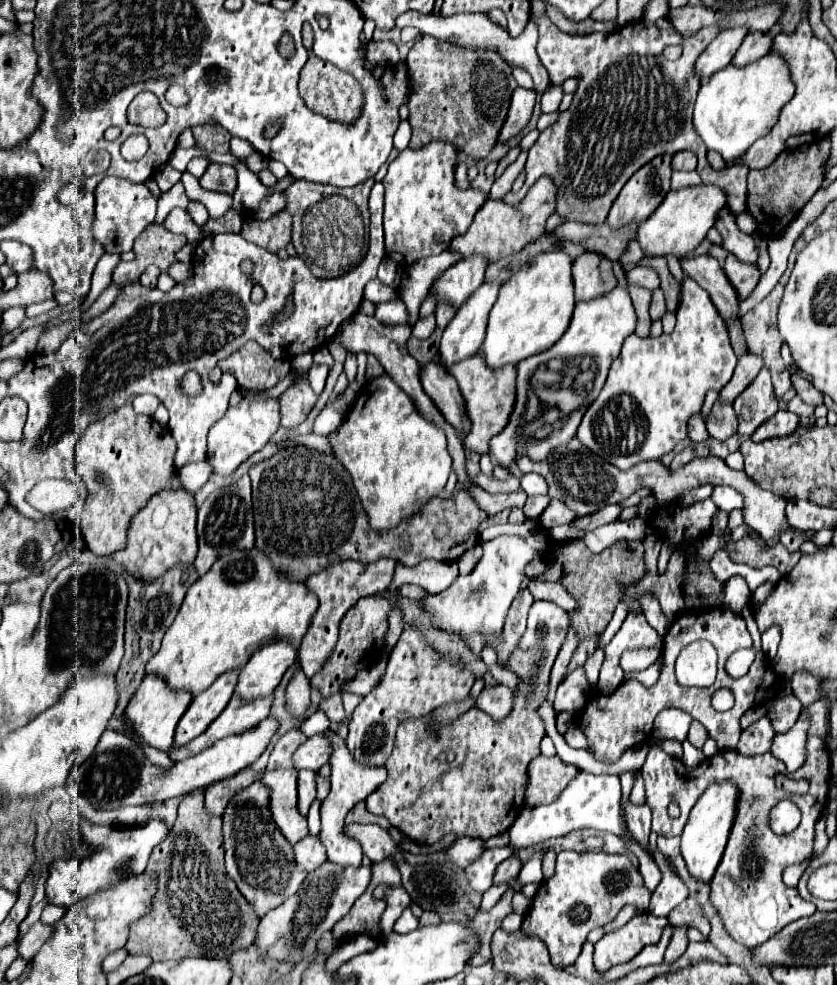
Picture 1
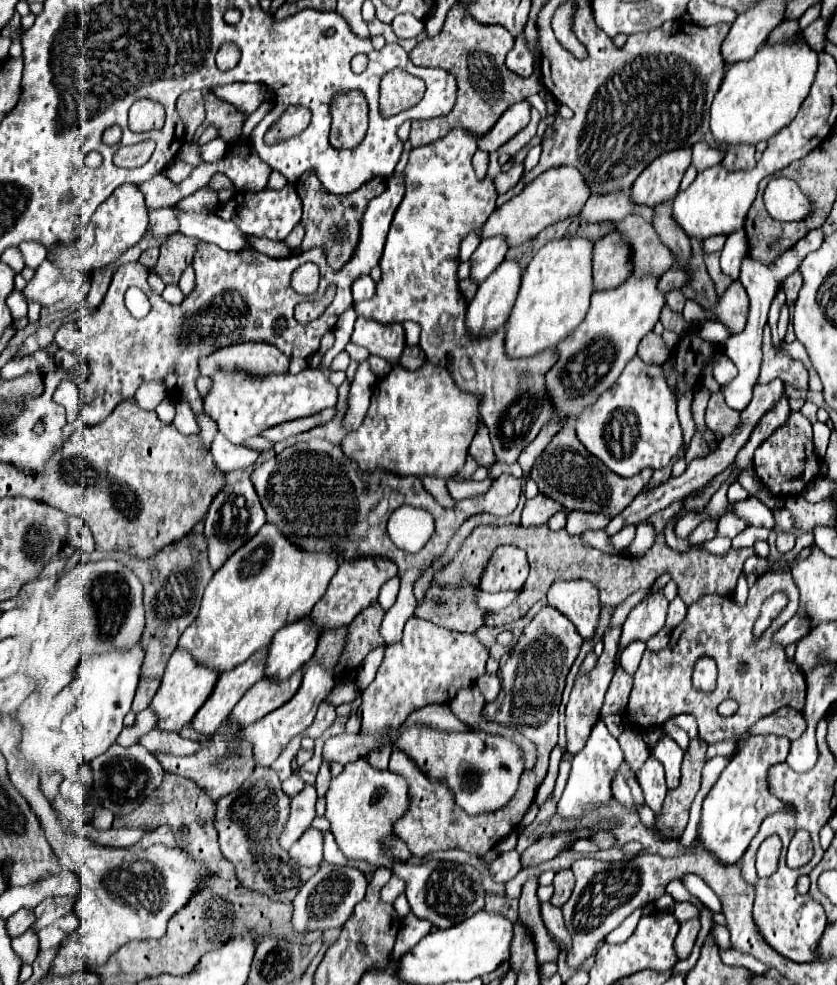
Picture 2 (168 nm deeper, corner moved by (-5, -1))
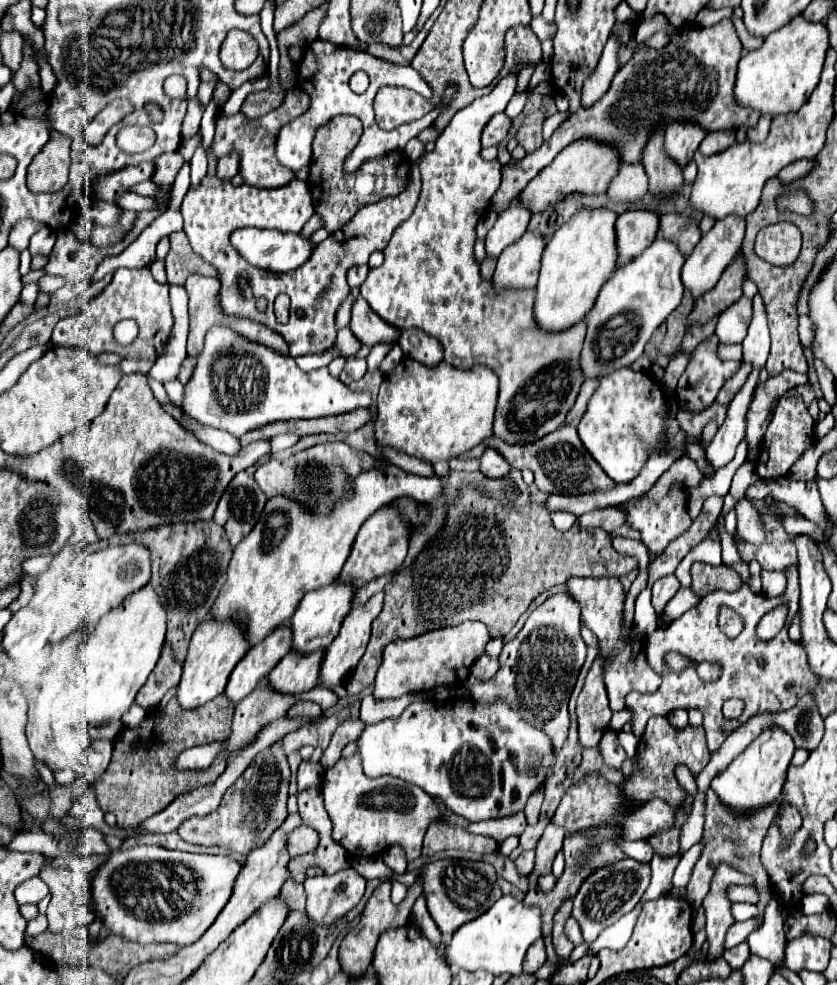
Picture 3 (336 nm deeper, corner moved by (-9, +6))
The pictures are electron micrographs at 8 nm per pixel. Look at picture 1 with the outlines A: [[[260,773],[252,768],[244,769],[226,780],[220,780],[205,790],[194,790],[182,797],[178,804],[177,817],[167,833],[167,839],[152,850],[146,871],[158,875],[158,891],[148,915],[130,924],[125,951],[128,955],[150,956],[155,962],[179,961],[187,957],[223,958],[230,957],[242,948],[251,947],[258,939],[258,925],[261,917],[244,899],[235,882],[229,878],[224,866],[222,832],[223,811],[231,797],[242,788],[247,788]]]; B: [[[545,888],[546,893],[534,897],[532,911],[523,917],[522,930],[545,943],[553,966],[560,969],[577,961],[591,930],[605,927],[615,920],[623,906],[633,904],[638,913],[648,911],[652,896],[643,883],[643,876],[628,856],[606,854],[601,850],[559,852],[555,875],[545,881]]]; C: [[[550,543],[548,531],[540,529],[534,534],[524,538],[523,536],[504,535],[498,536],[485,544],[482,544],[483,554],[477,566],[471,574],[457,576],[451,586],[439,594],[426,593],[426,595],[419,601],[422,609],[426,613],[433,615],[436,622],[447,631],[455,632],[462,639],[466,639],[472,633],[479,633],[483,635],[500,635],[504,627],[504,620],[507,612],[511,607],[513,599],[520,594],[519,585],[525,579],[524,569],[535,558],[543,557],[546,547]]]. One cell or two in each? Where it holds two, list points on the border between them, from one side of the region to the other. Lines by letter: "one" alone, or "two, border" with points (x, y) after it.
A: two, border (204, 791), (203, 807), (208, 812), (221, 817)
B: one
C: one

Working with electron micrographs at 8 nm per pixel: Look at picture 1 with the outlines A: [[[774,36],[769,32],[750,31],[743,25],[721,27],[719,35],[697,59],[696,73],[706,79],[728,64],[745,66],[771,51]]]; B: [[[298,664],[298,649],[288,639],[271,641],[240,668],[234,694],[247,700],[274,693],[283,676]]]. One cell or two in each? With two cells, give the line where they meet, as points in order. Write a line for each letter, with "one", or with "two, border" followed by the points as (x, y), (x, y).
A: two, border (750, 31), (732, 57), (732, 62)
B: one

